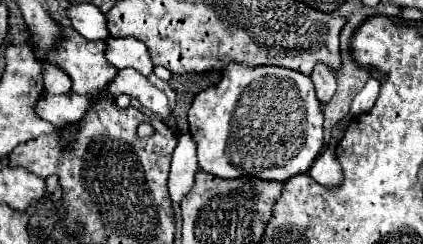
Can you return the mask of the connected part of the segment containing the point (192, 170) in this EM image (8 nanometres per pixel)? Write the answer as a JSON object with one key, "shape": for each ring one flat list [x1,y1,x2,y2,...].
{"shape":[[183,133,179,135,179,143,175,147,169,173,169,193,173,203,179,203,193,189,197,171,199,163,195,155,195,141,189,133]]}

